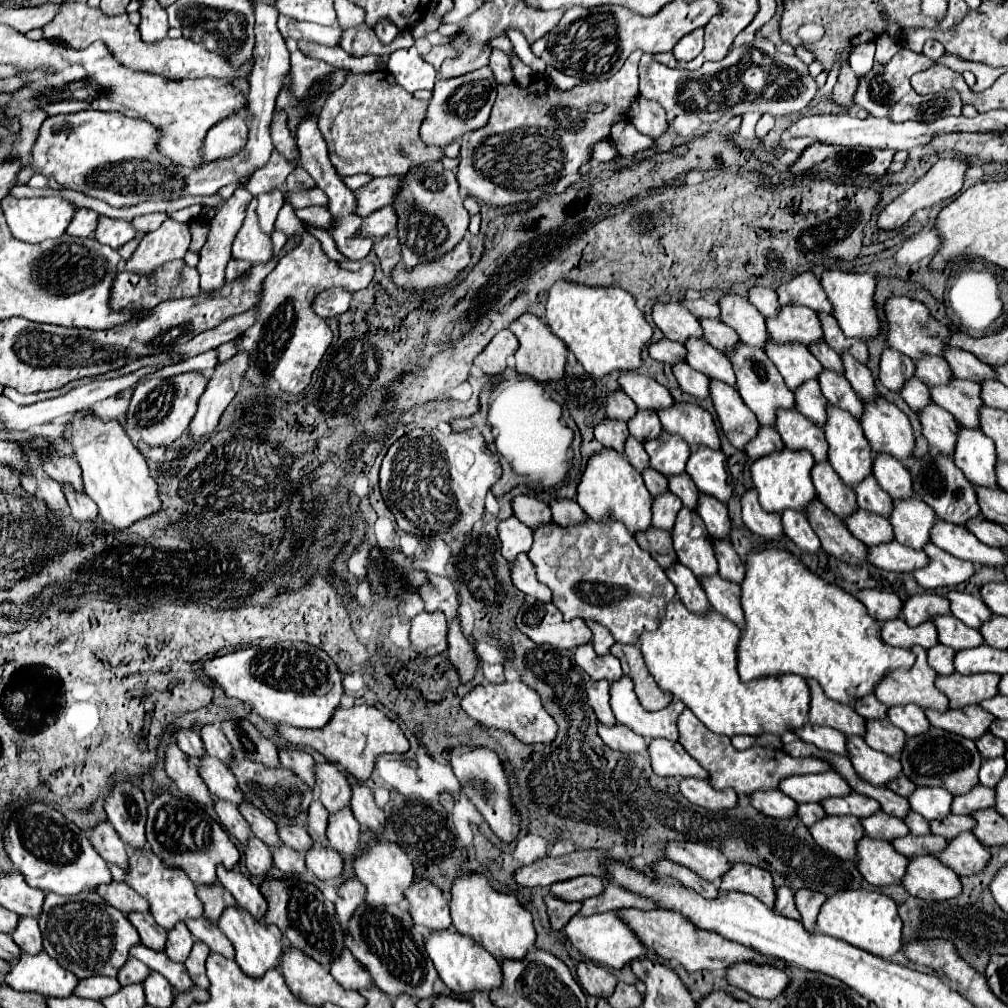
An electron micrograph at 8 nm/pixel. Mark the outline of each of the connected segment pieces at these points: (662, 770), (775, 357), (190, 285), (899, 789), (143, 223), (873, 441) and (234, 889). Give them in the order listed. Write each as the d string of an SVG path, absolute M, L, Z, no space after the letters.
M652 739L648 743L648 753L652 761L654 773L662 777L698 777L698 779L708 779L708 773L700 767L698 761L694 761L684 747L678 741L668 741L668 739Z
M772 337L766 341L766 355L782 373L786 385L794 391L802 381L816 379L822 371L822 365L812 357L806 345L792 341L792 343L776 343Z
M170 261L164 263L160 267L156 267L150 275L142 275L142 273L130 273L130 271L122 271L118 273L116 281L114 281L114 289L112 289L112 309L148 309L148 307L156 307L160 301L168 301L168 299L180 299L180 297L194 297L200 293L200 285L198 285L198 271L194 267L188 267L184 261Z
M904 775L896 777L894 781L888 781L888 783L886 783L886 787L888 787L888 789L892 789L894 793L902 795L902 797L908 797L908 795L916 789L916 787L914 787L914 783L912 783L910 779L906 779Z
M150 213L150 215L142 215L142 217L134 219L132 225L134 225L134 229L136 229L138 233L150 233L150 231L154 231L164 219L166 219L166 213Z
M884 397L862 403L864 413L860 425L870 441L872 453L890 453L902 463L908 461L914 449L914 433L908 417Z
M218 865L216 877L234 895L234 899L236 899L236 903L240 907L244 907L246 911L250 911L256 919L262 919L264 917L266 907L268 907L266 905L266 899L262 897L258 885L254 885L250 877L242 875L240 871L226 869L224 865Z

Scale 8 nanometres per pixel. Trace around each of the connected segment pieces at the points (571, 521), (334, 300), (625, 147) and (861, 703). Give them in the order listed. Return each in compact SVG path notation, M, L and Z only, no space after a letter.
M552 499L548 505L552 509L552 519L558 525L578 525L586 521L586 513L582 513L574 499Z
M336 287L318 293L312 301L312 311L322 319L330 319L348 311L348 305L350 305L350 291L344 287L342 289Z
M618 121L618 123L612 123L612 129L610 129L610 137L612 141L616 143L616 149L620 155L634 155L638 151L644 151L644 149L650 149L654 147L654 139L640 133L630 121Z
M866 695L852 703L854 711L858 711L864 719L884 719L886 717L886 705L882 705L874 695Z

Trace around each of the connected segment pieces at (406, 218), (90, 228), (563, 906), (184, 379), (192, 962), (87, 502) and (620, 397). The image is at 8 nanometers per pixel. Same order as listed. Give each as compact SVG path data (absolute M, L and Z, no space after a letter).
M428 161L428 167L426 163L412 167L402 179L392 207L398 215L396 231L402 247L402 265L406 267L434 261L434 257L440 257L440 253L446 253L446 249L458 245L458 241L462 241L464 233L468 231L470 215L462 205L456 175L454 171L444 169L442 161Z
M78 209L72 225L66 229L68 235L74 237L92 237L98 225L98 213L92 209Z
M548 893L546 895L546 905L548 905L548 917L550 917L550 923L552 923L552 929L560 931L582 907L582 901L562 901L558 899L556 895Z
M190 371L190 373L174 375L168 379L152 377L140 383L128 407L128 423L140 433L142 441L150 447L174 443L188 429L192 417L196 415L198 399L204 393L206 383L208 379L200 371Z
M196 941L192 951L190 951L190 955L188 955L188 959L184 961L194 985L202 985L204 989L208 989L208 985L210 985L208 977L206 977L206 967L204 967L208 953L210 953L208 945L202 943L202 941Z
M64 485L62 491L68 499L68 505L70 505L70 511L72 511L74 519L78 519L78 521L94 521L96 519L98 507L88 495L76 491L72 485Z
M622 389L612 391L608 395L608 401L606 401L608 417L620 417L620 421L628 421L632 417L632 413L636 413L636 405Z

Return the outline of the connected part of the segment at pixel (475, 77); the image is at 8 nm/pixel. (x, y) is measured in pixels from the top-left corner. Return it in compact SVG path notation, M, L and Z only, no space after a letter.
M482 67L472 73L452 77L452 79L438 79L436 87L434 87L434 95L428 105L426 119L420 129L422 141L426 145L446 147L454 139L462 137L462 133L480 129L482 125L486 125L486 121L490 117L494 99L496 99L496 81L494 81L490 67Z

